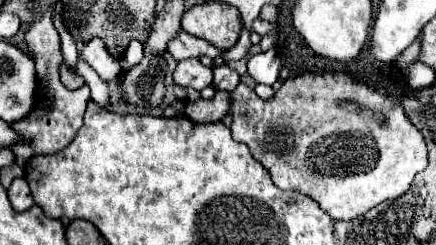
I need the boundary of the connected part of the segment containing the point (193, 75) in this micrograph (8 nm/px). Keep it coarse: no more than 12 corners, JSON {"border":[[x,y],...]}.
{"border":[[199,59],[177,63],[173,81],[201,91],[213,83],[213,71]]}

